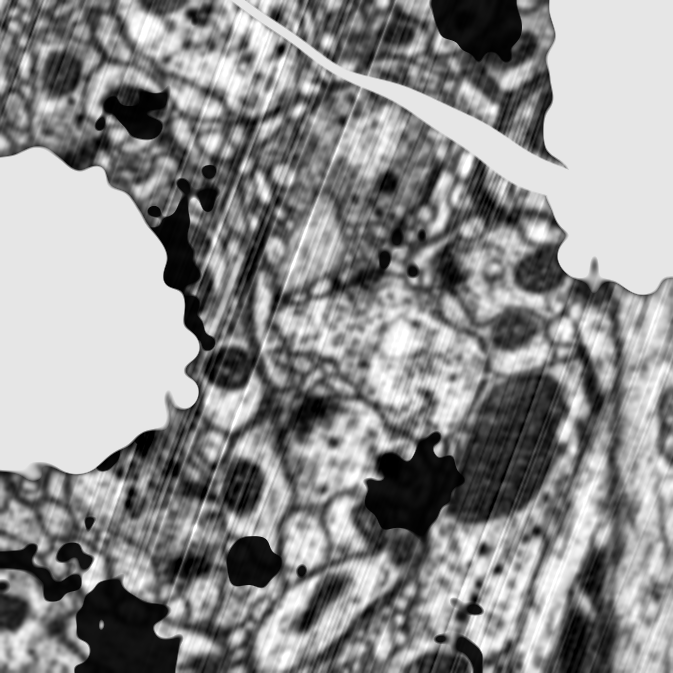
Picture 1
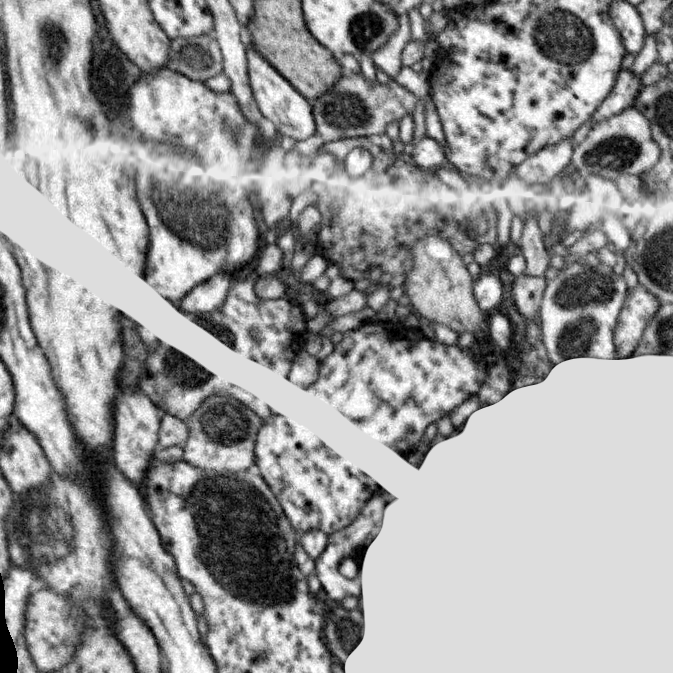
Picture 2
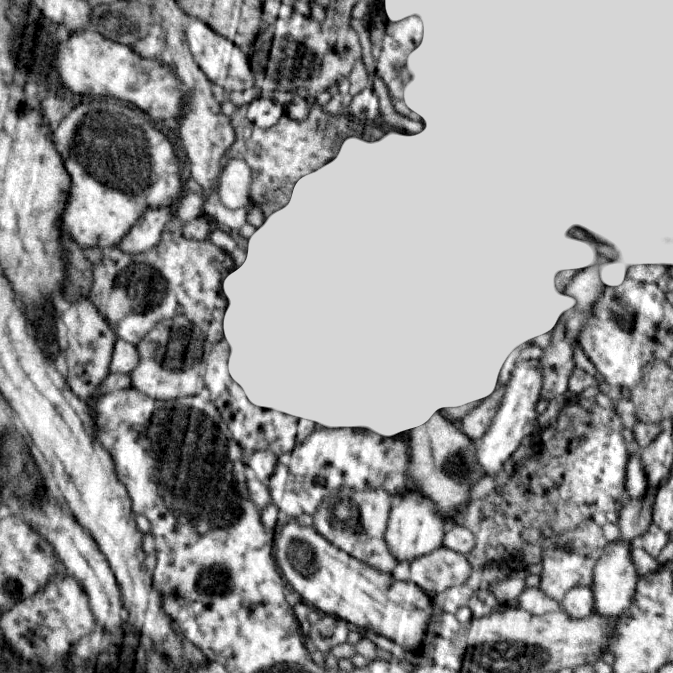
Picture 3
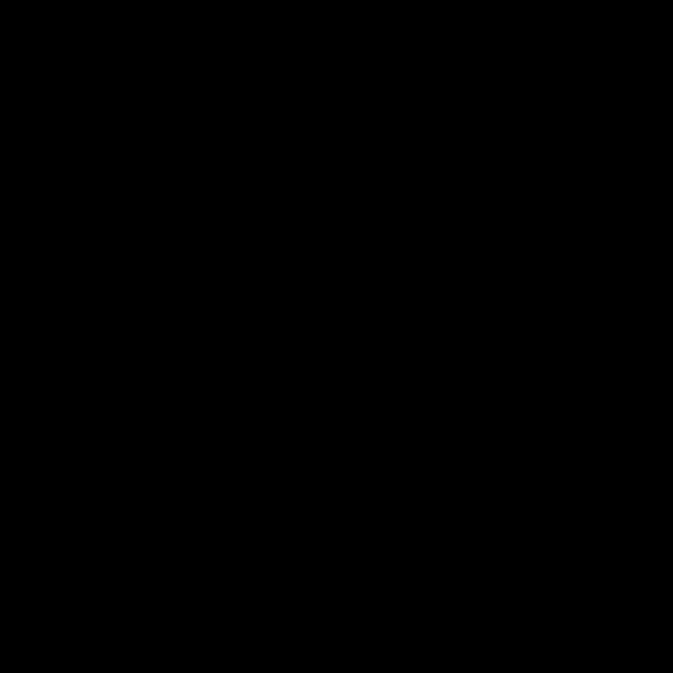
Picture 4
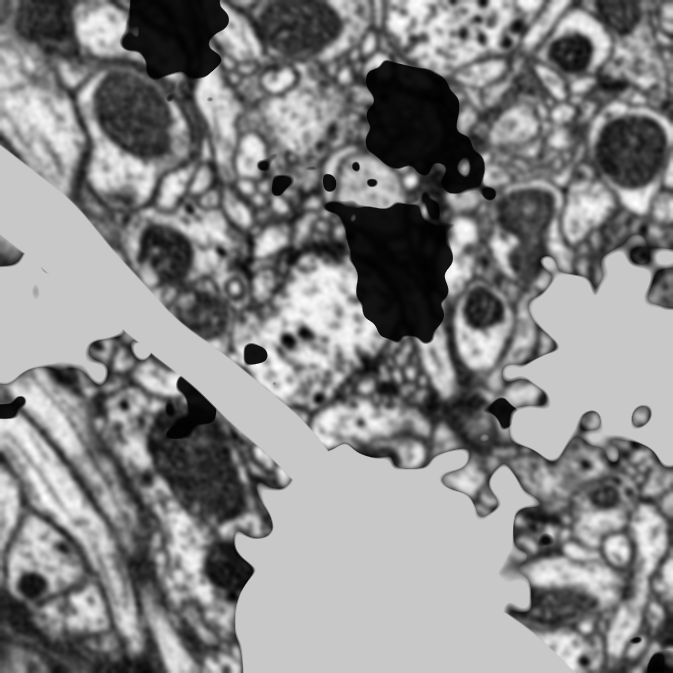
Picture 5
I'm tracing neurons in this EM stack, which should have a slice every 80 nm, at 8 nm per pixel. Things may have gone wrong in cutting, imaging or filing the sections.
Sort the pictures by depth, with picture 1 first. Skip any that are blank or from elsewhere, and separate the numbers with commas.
1, 2, 3, 5

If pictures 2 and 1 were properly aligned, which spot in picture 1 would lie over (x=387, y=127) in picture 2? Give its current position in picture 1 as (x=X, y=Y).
(x=357, y=51)

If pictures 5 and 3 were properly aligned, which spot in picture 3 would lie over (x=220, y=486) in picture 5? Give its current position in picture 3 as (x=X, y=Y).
(x=209, y=490)

